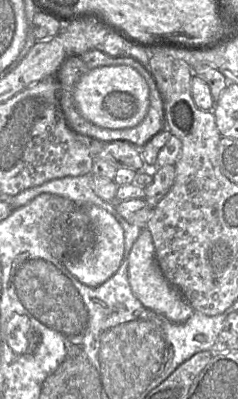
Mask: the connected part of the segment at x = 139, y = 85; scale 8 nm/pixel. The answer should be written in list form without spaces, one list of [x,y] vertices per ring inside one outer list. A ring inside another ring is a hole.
[[[127,65],[96,67],[79,78],[74,89],[74,107],[92,124],[109,129],[133,128],[145,118],[150,92],[145,79]]]

